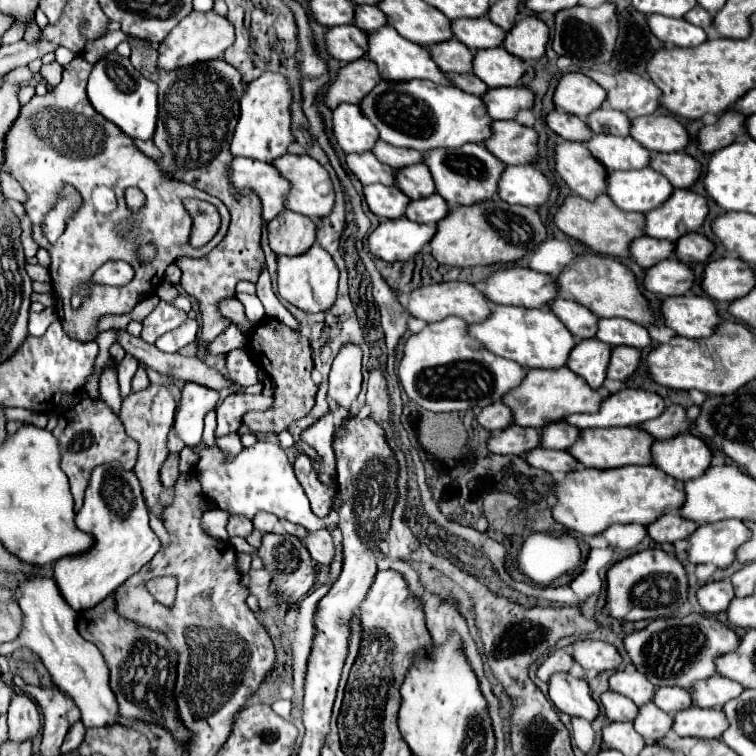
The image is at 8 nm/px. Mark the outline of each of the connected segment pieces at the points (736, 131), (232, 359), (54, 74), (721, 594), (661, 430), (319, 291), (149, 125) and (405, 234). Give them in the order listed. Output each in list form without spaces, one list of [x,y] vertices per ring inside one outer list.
[[[732,108],[724,114],[720,114],[716,124],[704,126],[700,130],[700,134],[698,134],[700,150],[716,152],[718,148],[724,148],[736,140],[748,138],[744,122],[746,122],[746,116],[740,116],[740,112],[732,112]]]
[[[240,348],[240,350],[232,350],[228,356],[226,356],[226,368],[228,368],[228,378],[246,388],[246,386],[252,386],[258,382],[258,366],[254,364],[254,360],[250,358],[248,350],[246,348]]]
[[[52,62],[52,64],[44,64],[42,68],[40,68],[40,76],[46,80],[46,84],[48,86],[58,86],[60,84],[60,80],[62,80],[62,66],[58,64],[58,62]]]
[[[728,580],[708,582],[698,590],[698,604],[708,614],[724,612],[728,608],[728,604],[732,602],[732,598],[734,598],[734,592],[732,592],[732,584]]]
[[[668,404],[662,416],[658,416],[656,420],[648,420],[648,424],[642,424],[642,428],[656,440],[666,440],[688,430],[690,422],[686,418],[686,410],[680,404]]]
[[[314,244],[306,254],[300,256],[278,256],[278,292],[284,300],[304,312],[314,314],[328,310],[336,302],[338,266],[320,244]]]
[[[110,52],[100,58],[88,78],[88,98],[92,106],[110,122],[114,122],[124,134],[138,140],[152,140],[158,120],[158,98],[156,84],[144,78],[128,58],[120,58]]]
[[[406,216],[398,220],[384,220],[370,234],[368,248],[374,256],[396,262],[416,256],[436,234],[436,224],[418,224]]]

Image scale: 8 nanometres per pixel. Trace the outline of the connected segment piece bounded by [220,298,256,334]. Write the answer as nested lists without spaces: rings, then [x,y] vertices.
[[[232,298],[232,300],[222,300],[222,302],[220,302],[220,314],[222,314],[222,316],[228,316],[228,320],[232,320],[234,324],[238,324],[238,326],[244,330],[244,334],[250,334],[252,328],[256,328],[256,324],[252,324],[252,322],[246,318],[244,306],[242,306],[236,298]]]

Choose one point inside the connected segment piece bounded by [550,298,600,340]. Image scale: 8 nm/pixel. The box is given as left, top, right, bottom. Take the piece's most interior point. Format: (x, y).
(580, 321)

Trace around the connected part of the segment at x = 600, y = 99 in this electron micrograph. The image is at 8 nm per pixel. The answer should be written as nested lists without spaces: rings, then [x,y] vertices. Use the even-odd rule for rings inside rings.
[[[582,72],[564,74],[554,92],[554,104],[574,116],[586,118],[606,102],[606,90]]]

